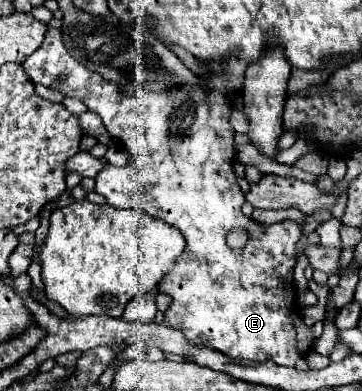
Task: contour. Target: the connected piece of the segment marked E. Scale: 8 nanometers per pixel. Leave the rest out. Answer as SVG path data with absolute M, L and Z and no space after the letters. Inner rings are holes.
M47 29L41 47L33 55L29 55L29 59L23 63L23 69L31 81L41 83L45 87L55 87L65 97L75 97L83 101L89 107L89 111L95 111L103 119L109 135L127 147L129 163L125 167L105 163L105 167L95 177L95 191L115 207L145 211L147 215L163 219L165 223L177 227L183 233L187 247L179 257L179 263L175 263L175 267L171 269L171 273L167 273L167 279L163 279L161 285L161 291L173 297L173 303L165 313L165 323L181 327L183 335L191 343L207 345L229 357L249 361L271 359L275 363L291 363L285 367L295 367L297 359L305 357L305 353L317 341L313 329L307 327L299 317L297 295L293 287L295 243L301 237L301 227L295 221L261 225L245 217L241 213L245 197L241 195L241 189L233 175L235 131L229 125L229 115L233 111L231 95L243 89L247 61L227 61L223 63L223 67L215 71L209 85L213 91L213 99L217 101L211 103L205 103L205 95L203 91L199 91L199 87L191 89L191 97L187 97L185 101L145 101L139 97L125 97L117 91L115 85L103 81L101 75L87 71L81 63L75 63L75 59L71 59L69 51L63 45L59 29ZM233 227L247 227L249 241L241 249L231 249L227 245L227 233Z

